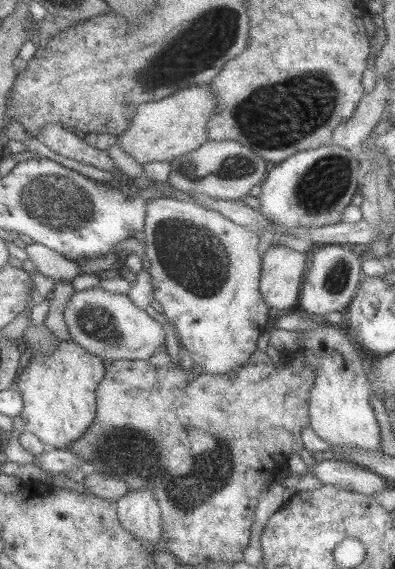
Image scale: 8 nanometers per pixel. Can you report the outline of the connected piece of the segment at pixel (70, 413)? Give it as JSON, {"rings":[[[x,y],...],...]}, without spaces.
{"rings":[[[73,339],[62,341],[52,356],[35,354],[18,377],[18,389],[23,394],[21,415],[25,430],[38,436],[46,445],[63,449],[89,432],[98,416],[98,385],[106,376],[105,360]]]}

